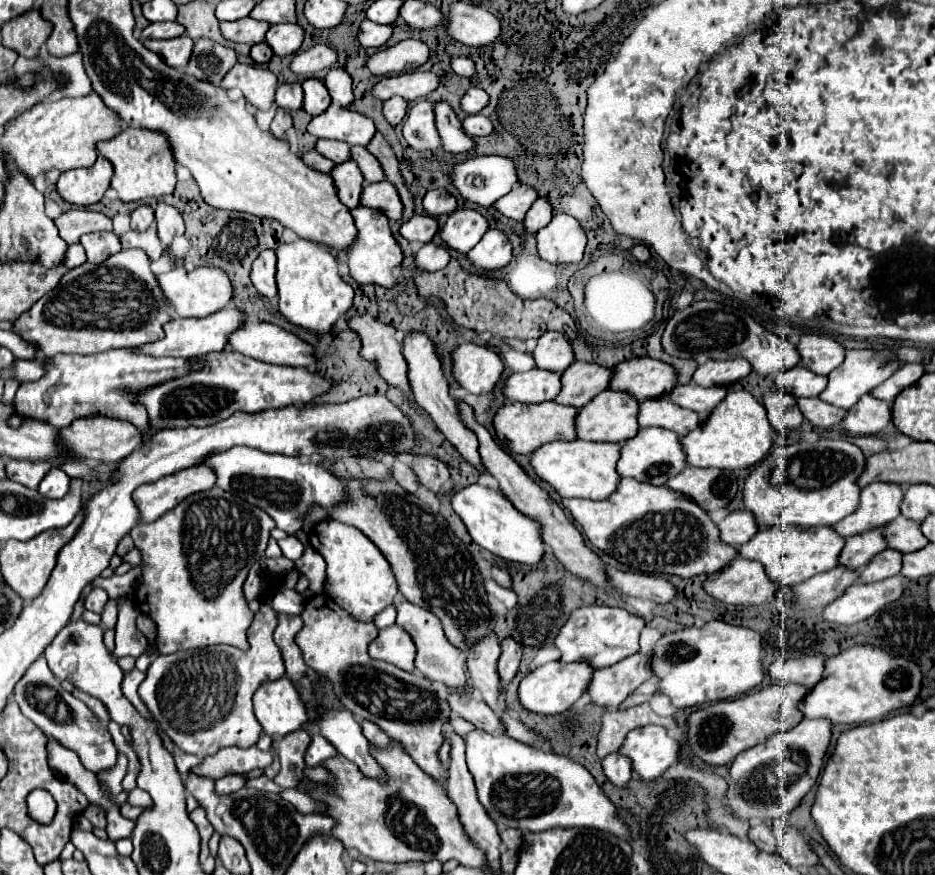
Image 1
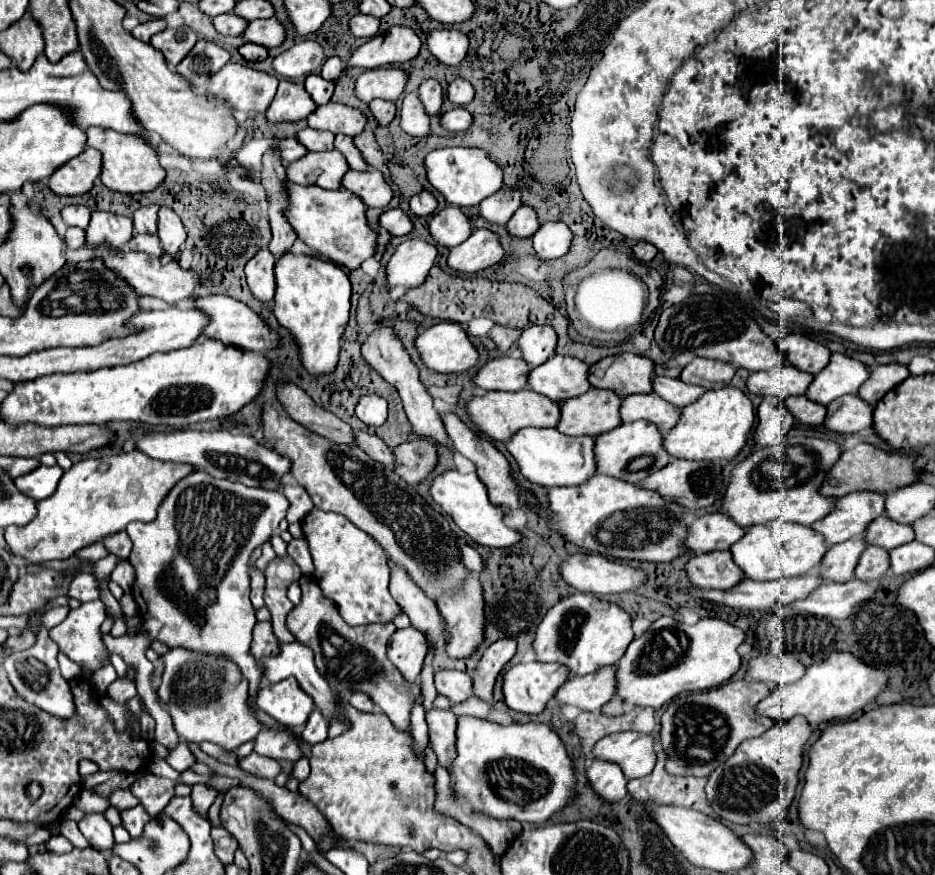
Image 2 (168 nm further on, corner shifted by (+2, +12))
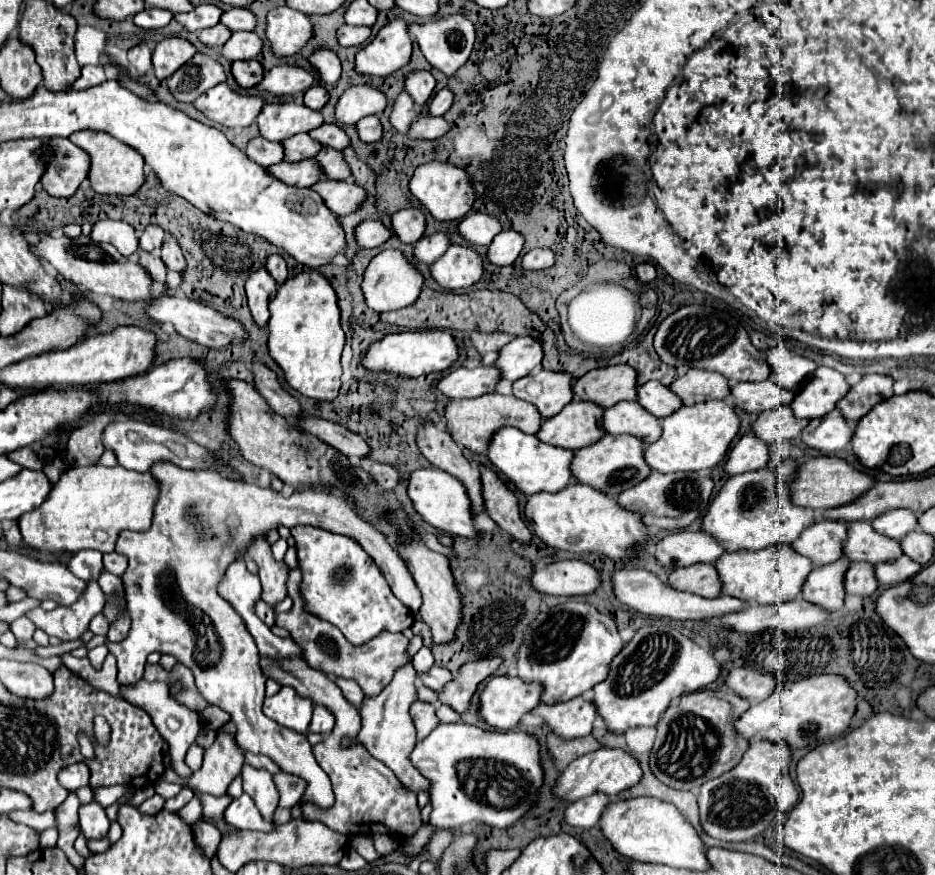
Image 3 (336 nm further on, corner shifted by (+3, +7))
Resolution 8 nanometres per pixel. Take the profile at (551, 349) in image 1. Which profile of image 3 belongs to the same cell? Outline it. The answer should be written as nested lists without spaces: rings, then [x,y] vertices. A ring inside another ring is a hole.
[[[516,337],[506,347],[502,347],[496,367],[502,371],[504,379],[516,381],[534,371],[544,359],[542,345],[532,337]]]

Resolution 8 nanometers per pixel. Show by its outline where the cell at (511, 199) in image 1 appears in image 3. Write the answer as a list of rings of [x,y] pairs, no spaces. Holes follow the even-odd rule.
[[[468,213],[458,225],[458,231],[470,245],[490,245],[502,231],[502,223],[488,213]]]

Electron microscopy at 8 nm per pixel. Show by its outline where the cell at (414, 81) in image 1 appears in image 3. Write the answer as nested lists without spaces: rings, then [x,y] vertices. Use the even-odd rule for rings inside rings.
[[[354,85],[344,91],[336,105],[336,117],[342,123],[356,123],[364,115],[378,115],[386,109],[388,97],[370,85]]]

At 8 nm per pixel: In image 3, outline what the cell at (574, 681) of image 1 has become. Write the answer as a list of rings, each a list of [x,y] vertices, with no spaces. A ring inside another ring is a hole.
[[[492,677],[480,695],[480,713],[498,731],[514,729],[528,711],[538,707],[542,691],[540,683],[526,683],[520,677]]]

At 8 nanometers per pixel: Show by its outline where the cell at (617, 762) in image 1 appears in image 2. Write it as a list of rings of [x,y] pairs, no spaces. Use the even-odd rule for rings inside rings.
[[[593,760],[587,768],[587,782],[597,794],[597,798],[601,798],[607,804],[615,804],[627,796],[627,780],[621,768],[617,768],[617,764]]]

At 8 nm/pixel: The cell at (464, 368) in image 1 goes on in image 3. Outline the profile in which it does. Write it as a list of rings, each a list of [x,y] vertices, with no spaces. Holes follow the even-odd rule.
[[[428,329],[428,331],[404,331],[404,333],[386,335],[368,349],[368,355],[364,357],[362,365],[372,371],[392,371],[396,375],[420,377],[422,373],[446,371],[458,359],[460,359],[460,349],[456,339],[450,335],[450,331]]]

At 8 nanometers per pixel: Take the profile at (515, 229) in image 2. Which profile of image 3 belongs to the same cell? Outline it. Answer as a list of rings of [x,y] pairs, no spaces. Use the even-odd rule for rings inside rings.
[[[514,229],[500,231],[488,247],[488,259],[500,267],[512,265],[518,259],[522,247],[524,247],[524,235],[522,233],[514,231]]]

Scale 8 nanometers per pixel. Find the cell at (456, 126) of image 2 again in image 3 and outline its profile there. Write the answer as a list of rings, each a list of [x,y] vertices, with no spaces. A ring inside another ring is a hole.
[[[428,115],[428,117],[418,119],[410,127],[408,135],[410,137],[422,137],[422,139],[440,139],[448,131],[450,131],[450,123],[444,117],[432,117],[432,115]]]

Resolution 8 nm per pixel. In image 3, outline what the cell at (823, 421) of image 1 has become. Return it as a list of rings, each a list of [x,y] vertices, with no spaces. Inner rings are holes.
[[[782,405],[760,413],[752,423],[752,431],[766,443],[780,443],[784,439],[798,439],[808,423],[808,419],[794,417],[792,409]]]

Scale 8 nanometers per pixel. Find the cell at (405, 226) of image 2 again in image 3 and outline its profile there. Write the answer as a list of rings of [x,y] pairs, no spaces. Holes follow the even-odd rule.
[[[366,219],[356,227],[356,241],[360,247],[380,247],[392,237],[392,231],[380,219]]]

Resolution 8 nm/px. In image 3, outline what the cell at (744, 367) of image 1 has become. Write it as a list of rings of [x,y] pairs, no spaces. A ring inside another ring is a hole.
[[[688,369],[686,375],[678,377],[670,389],[682,397],[684,405],[694,405],[708,399],[726,399],[730,395],[728,379],[720,373],[706,369]]]

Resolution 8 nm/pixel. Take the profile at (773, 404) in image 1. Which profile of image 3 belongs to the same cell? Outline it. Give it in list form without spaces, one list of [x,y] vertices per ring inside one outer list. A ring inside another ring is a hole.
[[[748,433],[732,447],[724,469],[728,475],[738,475],[762,469],[768,465],[768,461],[770,461],[770,445],[766,441],[758,441],[754,433]]]

